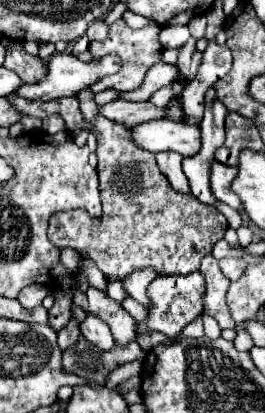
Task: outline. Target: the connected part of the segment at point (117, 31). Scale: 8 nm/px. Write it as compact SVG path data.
M122 17L116 19L110 25L110 33L108 33L106 41L92 41L90 43L90 53L92 53L94 61L100 61L106 55L116 55L116 57L120 57L122 67L114 77L102 77L90 89L94 93L104 91L104 89L116 89L116 91L134 91L134 89L138 89L144 81L146 71L162 59L162 45L158 41L158 35L160 35L160 25L156 25L156 23L152 23L144 29L130 29Z

